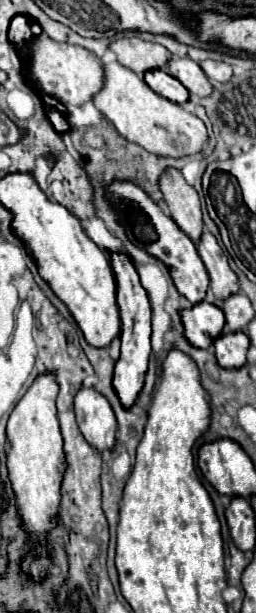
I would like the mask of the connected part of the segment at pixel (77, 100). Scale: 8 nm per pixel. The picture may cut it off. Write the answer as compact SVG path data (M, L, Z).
M39 36L33 40L29 56L31 56L31 66L29 66L31 78L39 84L43 92L55 96L63 104L83 106L91 102L91 96L95 96L99 88L103 88L103 64L91 50L83 46L61 44Z

